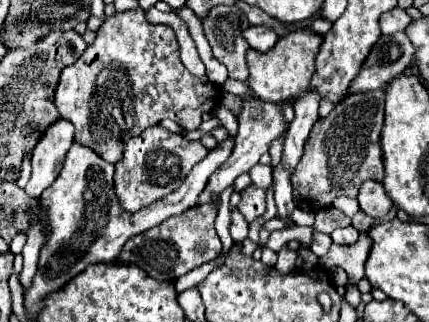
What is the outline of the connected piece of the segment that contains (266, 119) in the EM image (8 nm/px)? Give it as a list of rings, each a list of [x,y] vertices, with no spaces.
[[[251,99],[251,101],[243,101],[243,115],[237,119],[239,121],[239,133],[237,133],[237,139],[235,139],[235,151],[231,153],[231,159],[227,159],[227,163],[223,163],[211,177],[209,177],[209,183],[207,187],[203,189],[203,193],[199,195],[197,199],[197,205],[205,205],[205,203],[213,203],[213,199],[217,199],[229,185],[233,185],[233,181],[247,173],[253,165],[259,163],[259,157],[263,153],[267,153],[269,149],[269,143],[273,139],[277,139],[283,129],[285,129],[285,121],[279,113],[279,105],[275,103],[267,103],[267,101],[261,101],[261,99]]]

